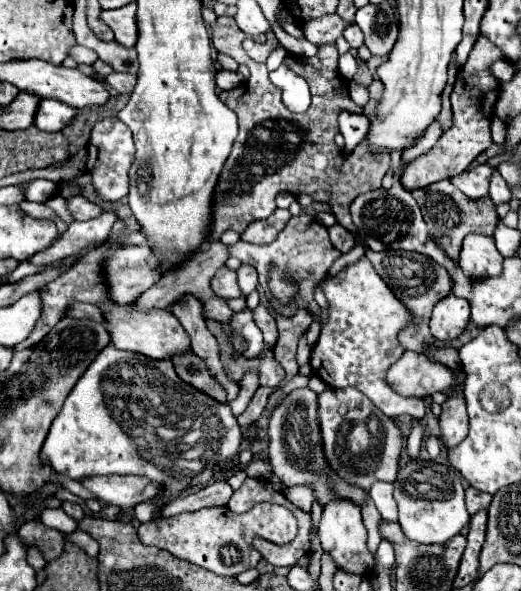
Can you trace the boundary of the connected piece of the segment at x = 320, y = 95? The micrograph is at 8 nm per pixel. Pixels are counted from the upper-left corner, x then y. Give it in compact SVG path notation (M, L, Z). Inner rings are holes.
M217 17L215 25L211 25L213 47L221 53L231 55L237 63L247 65L251 77L235 89L219 93L219 99L239 117L239 137L235 139L233 151L219 175L211 205L211 231L207 237L209 241L205 241L201 247L209 247L211 243L219 241L221 233L227 229L241 233L249 225L249 221L269 217L275 211L275 197L283 191L293 195L307 193L313 195L315 201L325 201L337 221L345 229L355 233L349 205L357 195L381 187L381 179L389 167L389 153L369 153L371 145L367 137L349 155L343 155L343 149L335 145L335 119L339 111L355 109L353 101L349 99L347 83L337 79L339 53L335 45L318 47L318 53L310 58L287 58L287 66L307 79L313 97L313 103L305 113L291 113L281 103L279 87L269 81L265 63L253 61L255 57L259 57L259 53L269 53L277 46L274 33L266 33L267 40L263 45L249 39L243 41L245 37L247 35L237 27L237 21L233 17Z

